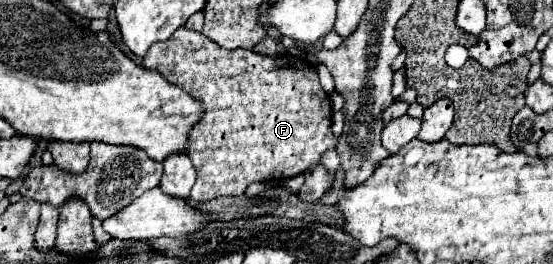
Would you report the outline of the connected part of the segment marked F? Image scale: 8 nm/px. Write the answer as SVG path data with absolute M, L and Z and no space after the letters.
M177 28L165 42L153 44L143 56L143 66L157 70L167 82L183 88L203 104L203 118L195 122L187 136L187 152L197 170L191 200L209 202L221 196L241 196L251 182L285 180L321 164L323 154L337 148L339 138L331 130L331 100L323 92L317 70L301 58L261 56L253 50L223 50L203 32Z

